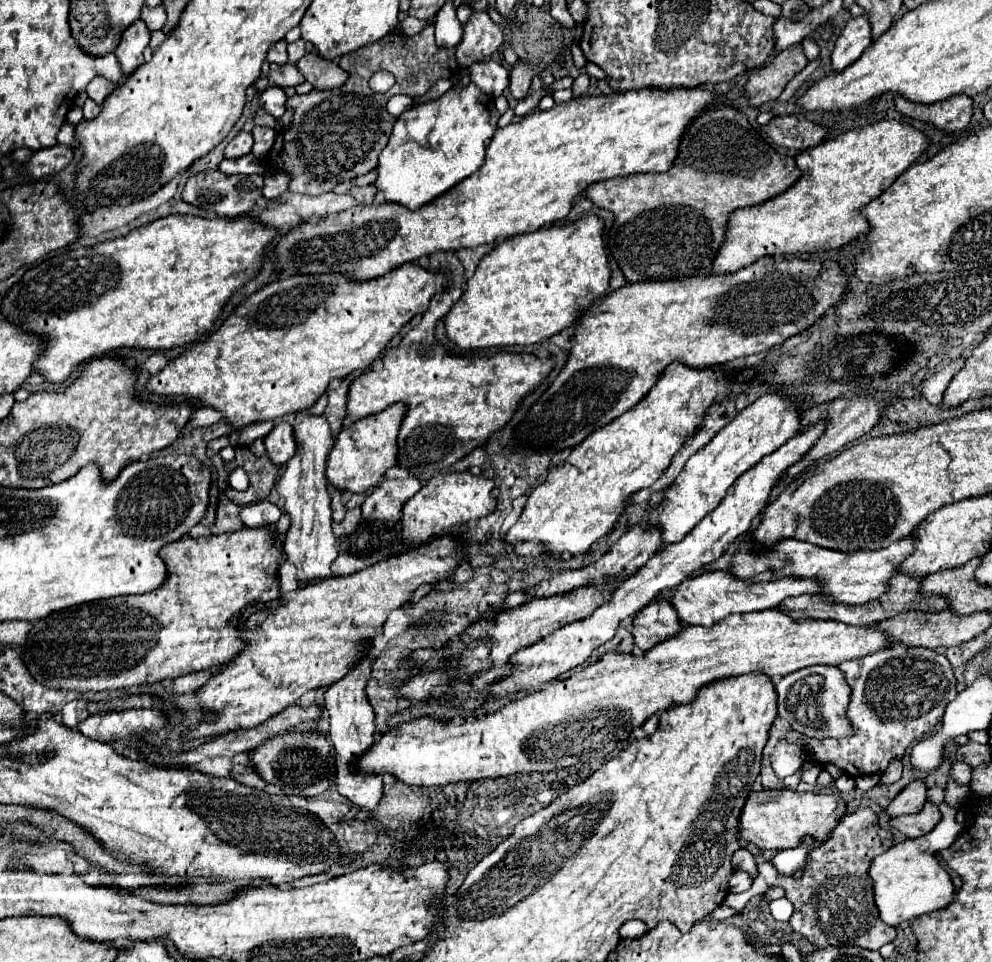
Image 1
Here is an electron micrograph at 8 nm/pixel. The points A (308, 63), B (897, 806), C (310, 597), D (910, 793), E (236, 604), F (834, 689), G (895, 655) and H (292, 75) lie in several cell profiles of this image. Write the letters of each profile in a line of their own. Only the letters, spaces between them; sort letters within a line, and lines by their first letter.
A
B D
C
E
F
G
H

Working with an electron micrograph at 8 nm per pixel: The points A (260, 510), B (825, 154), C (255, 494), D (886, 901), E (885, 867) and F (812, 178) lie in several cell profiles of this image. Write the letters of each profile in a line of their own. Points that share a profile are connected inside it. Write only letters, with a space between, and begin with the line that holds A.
A
B F
C
D E

